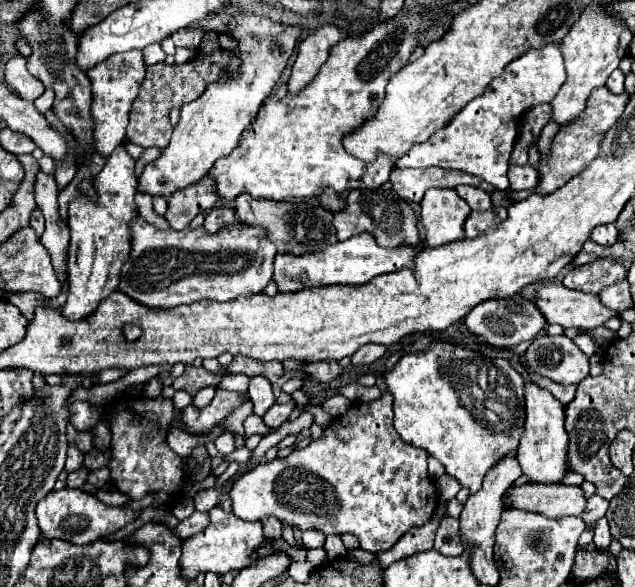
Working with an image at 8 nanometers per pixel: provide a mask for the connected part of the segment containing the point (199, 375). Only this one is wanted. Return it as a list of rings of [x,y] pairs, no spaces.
[[[188,365],[186,371],[178,379],[174,379],[172,387],[174,387],[174,391],[182,389],[188,395],[194,397],[204,387],[218,387],[220,381],[222,381],[222,375],[214,375],[214,373],[204,369],[204,367],[190,367]]]

